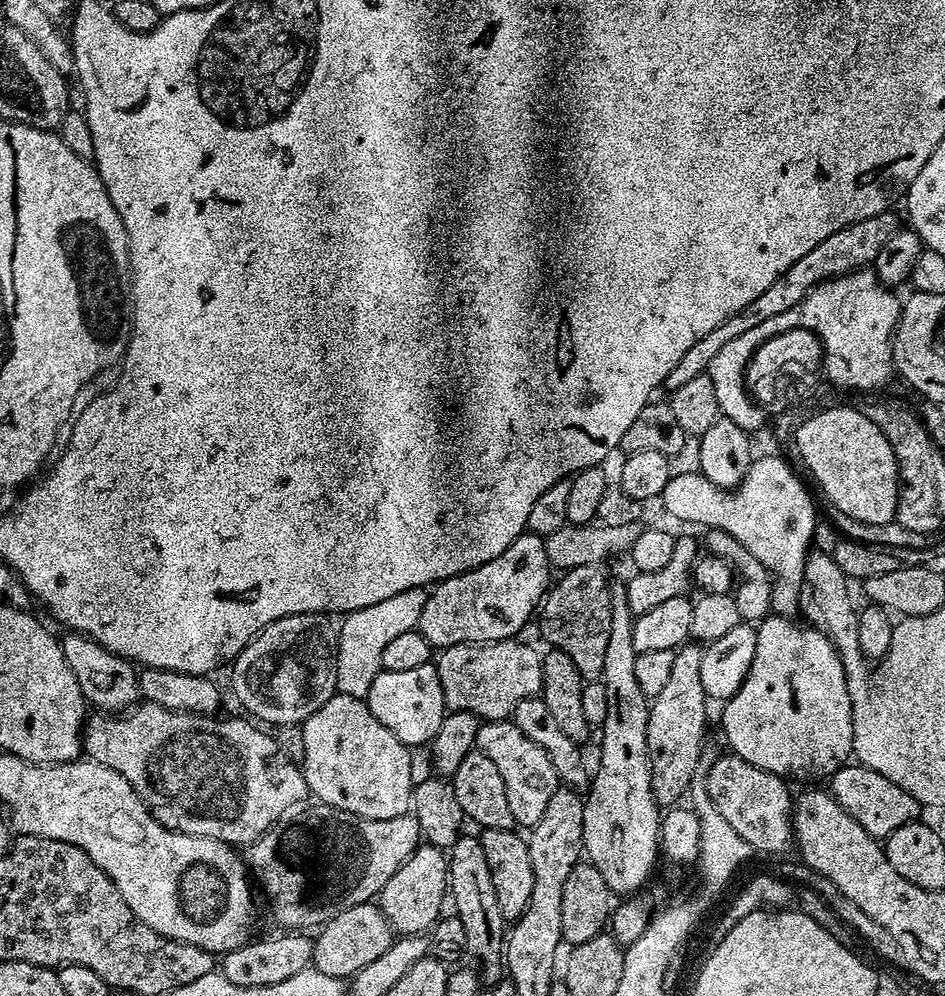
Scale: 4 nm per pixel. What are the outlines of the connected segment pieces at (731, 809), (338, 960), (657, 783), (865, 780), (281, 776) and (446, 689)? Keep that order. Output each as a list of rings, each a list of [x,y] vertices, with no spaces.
[[[728,752],[726,756],[720,757],[708,770],[708,774],[704,776],[705,788],[708,797],[714,802],[719,813],[722,814],[726,822],[746,842],[750,843],[753,851],[757,853],[764,852],[766,854],[778,854],[787,847],[790,848],[794,837],[792,835],[792,827],[790,825],[792,793],[790,794],[787,781],[778,775],[770,774],[769,771],[762,770],[760,767],[754,766],[750,762],[746,762],[736,753]]]
[[[375,903],[350,906],[315,933],[311,967],[322,974],[350,978],[362,970],[362,966],[370,966],[374,958],[382,958],[382,953],[392,945],[393,939],[392,928]]]
[[[685,642],[675,649],[674,667],[670,669],[670,679],[662,694],[651,697],[648,710],[648,761],[652,767],[652,793],[656,803],[661,806],[672,806],[689,795],[692,781],[697,777],[696,766],[700,762],[700,754],[704,750],[704,731],[708,728],[708,708],[699,670],[702,663],[702,648],[699,643]]]
[[[849,762],[843,768],[839,768],[830,778],[830,791],[838,806],[846,810],[866,830],[866,834],[877,838],[886,838],[898,826],[911,824],[922,812],[922,806],[902,786],[894,786],[890,778],[882,778],[878,770],[870,770],[866,765],[859,762]]]
[[[147,702],[123,714],[92,715],[87,717],[82,737],[87,759],[118,770],[154,813],[156,821],[177,832],[209,836],[223,844],[247,846],[309,799],[308,783],[304,781],[301,765],[291,761],[277,741],[268,737],[263,732],[265,729],[251,719],[216,720],[220,718],[212,714],[171,712]]]
[[[513,638],[511,640],[494,640],[491,644],[455,644],[449,648],[443,649],[439,653],[438,659],[435,661],[436,673],[440,679],[442,686],[442,694],[444,695],[444,703],[453,712],[468,711],[470,714],[479,717],[481,721],[485,720],[507,720],[511,717],[514,706],[518,706],[518,702],[522,702],[526,698],[537,695],[542,689],[542,659],[541,653],[535,652],[528,644],[523,644],[523,639]]]

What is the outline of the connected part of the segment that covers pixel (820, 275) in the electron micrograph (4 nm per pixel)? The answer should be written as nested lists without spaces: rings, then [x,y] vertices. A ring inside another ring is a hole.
[[[889,210],[875,215],[874,218],[856,220],[849,228],[830,234],[830,237],[824,239],[818,246],[814,246],[808,257],[798,258],[794,266],[787,268],[767,290],[762,290],[762,294],[754,298],[754,302],[750,302],[750,306],[743,308],[736,316],[736,325],[740,327],[740,334],[746,334],[746,330],[758,326],[758,322],[766,322],[766,318],[774,318],[774,314],[782,314],[786,310],[795,308],[804,300],[809,290],[821,284],[823,280],[844,276],[848,272],[855,272],[871,265],[880,248],[884,246],[884,242],[898,228],[894,212]]]

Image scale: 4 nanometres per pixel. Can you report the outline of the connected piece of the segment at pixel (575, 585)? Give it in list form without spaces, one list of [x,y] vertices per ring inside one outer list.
[[[600,564],[578,565],[565,571],[561,580],[548,588],[538,608],[540,636],[555,651],[570,654],[570,662],[578,666],[578,674],[585,681],[600,680],[602,674],[602,652],[610,638],[610,580],[604,577]]]

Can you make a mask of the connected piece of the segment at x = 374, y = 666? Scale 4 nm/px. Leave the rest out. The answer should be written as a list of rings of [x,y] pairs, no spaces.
[[[411,588],[402,594],[394,594],[394,598],[374,602],[374,606],[349,612],[341,619],[344,621],[338,624],[336,641],[336,690],[339,695],[359,700],[367,697],[374,678],[382,670],[382,650],[397,634],[406,634],[419,625],[425,599],[424,588]]]

